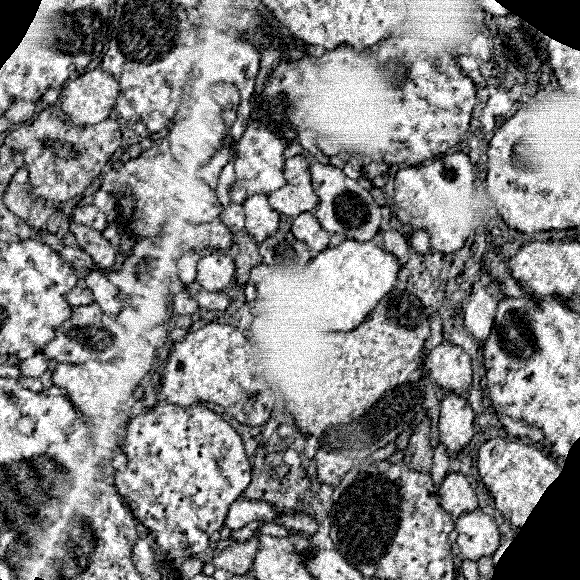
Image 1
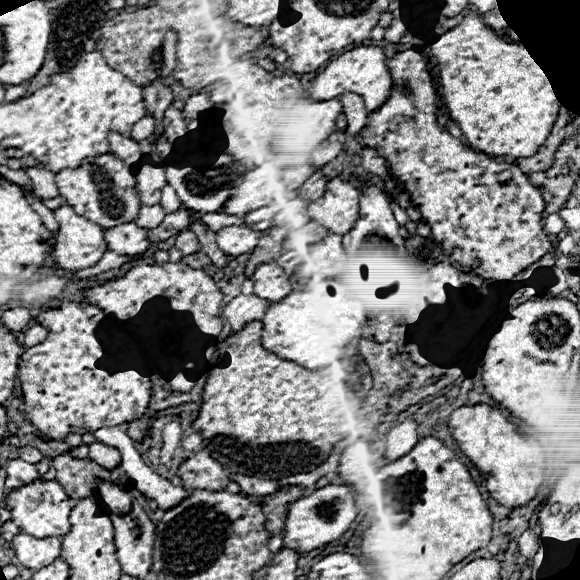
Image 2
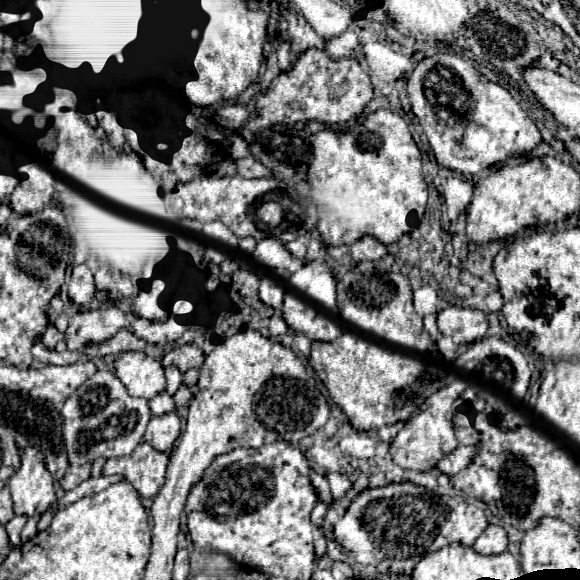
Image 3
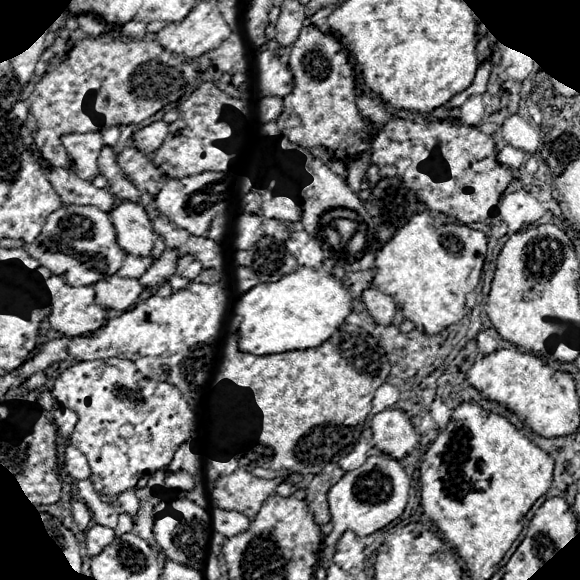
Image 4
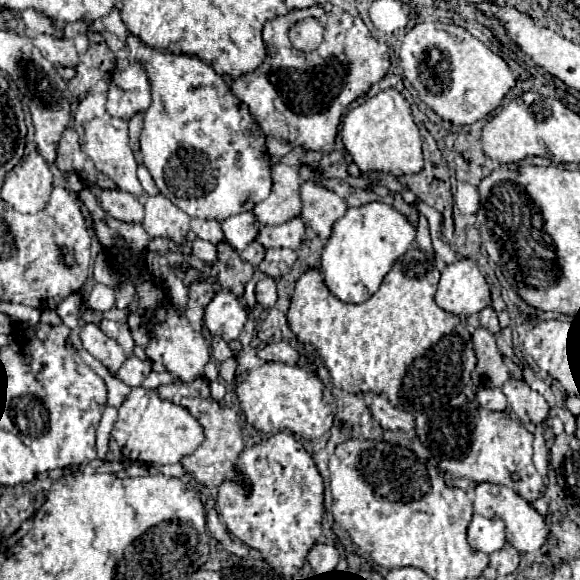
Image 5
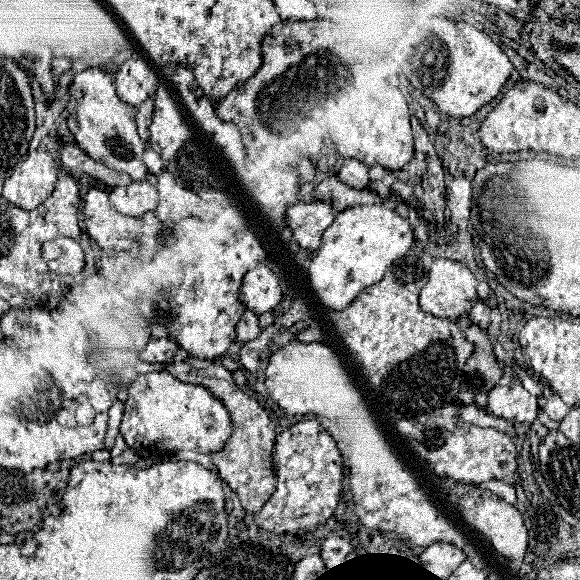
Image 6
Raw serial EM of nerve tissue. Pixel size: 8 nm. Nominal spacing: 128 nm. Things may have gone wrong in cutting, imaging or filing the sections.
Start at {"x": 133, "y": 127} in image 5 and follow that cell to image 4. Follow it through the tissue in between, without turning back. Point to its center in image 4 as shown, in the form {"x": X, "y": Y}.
{"x": 269, "y": 109}

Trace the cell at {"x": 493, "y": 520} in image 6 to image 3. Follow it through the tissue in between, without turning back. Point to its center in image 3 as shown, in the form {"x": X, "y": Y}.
{"x": 550, "y": 552}

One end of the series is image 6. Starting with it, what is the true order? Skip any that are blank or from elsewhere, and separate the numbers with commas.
6, 5, 1, 2, 4, 3

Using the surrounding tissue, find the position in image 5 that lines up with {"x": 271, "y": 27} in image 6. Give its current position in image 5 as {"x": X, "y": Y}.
{"x": 284, "y": 17}

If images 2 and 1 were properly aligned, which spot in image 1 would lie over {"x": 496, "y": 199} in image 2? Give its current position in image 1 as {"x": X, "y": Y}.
{"x": 402, "y": 84}

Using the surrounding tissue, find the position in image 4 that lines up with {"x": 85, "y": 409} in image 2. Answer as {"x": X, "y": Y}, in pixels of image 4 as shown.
{"x": 146, "y": 461}

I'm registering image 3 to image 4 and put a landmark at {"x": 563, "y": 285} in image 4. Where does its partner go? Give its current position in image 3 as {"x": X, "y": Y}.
{"x": 475, "y": 85}

